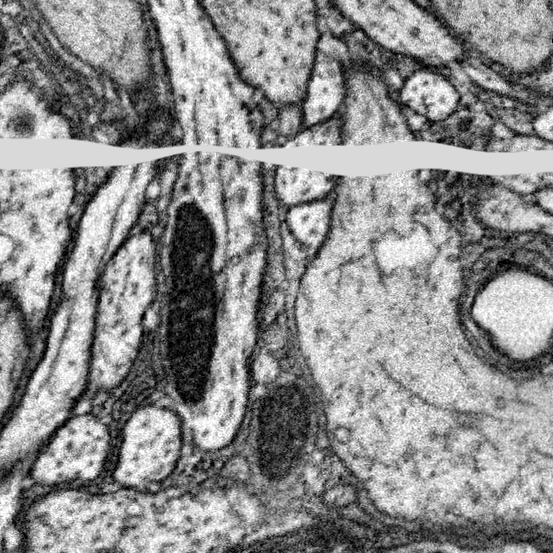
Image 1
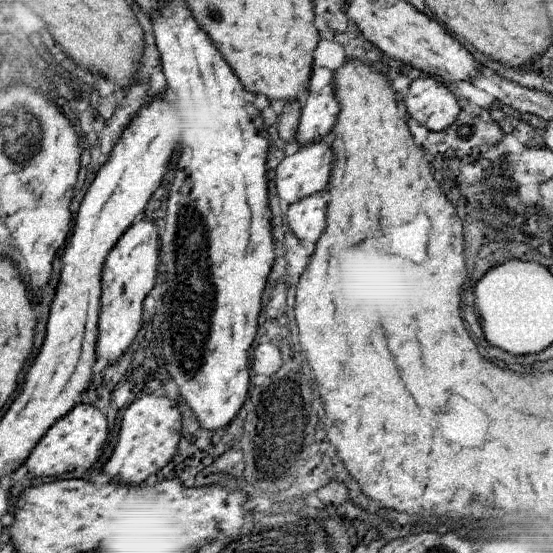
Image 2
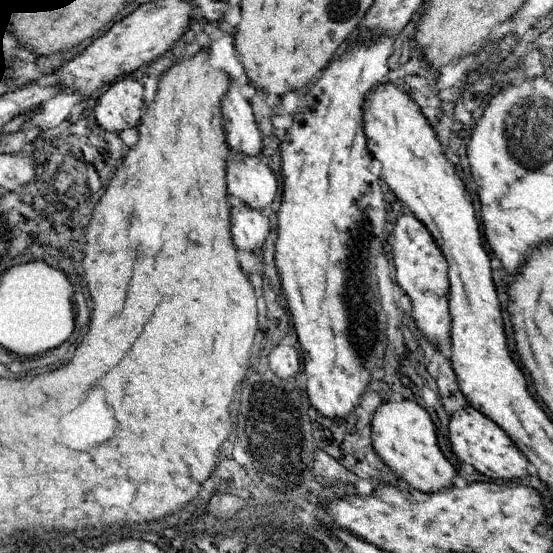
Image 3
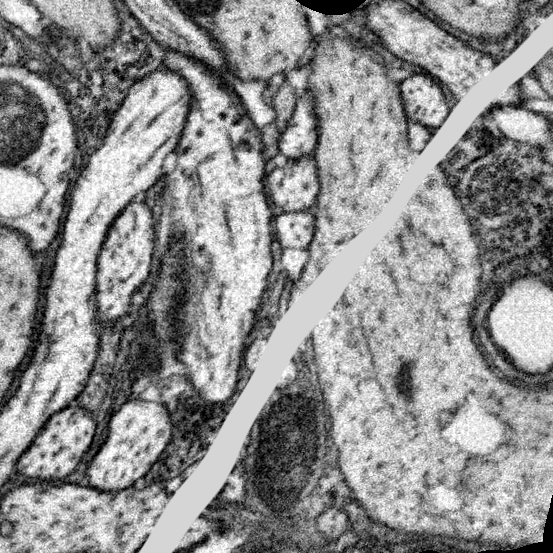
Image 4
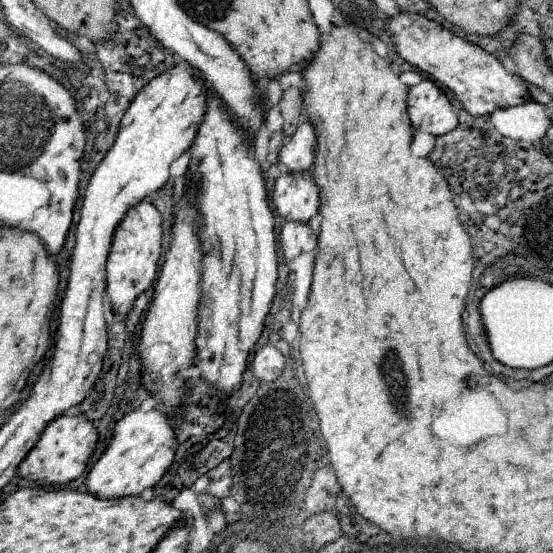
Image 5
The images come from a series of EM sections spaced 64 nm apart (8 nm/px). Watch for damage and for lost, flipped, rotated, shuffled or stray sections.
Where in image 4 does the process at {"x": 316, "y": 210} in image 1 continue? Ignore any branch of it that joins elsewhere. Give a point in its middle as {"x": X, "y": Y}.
{"x": 293, "y": 230}

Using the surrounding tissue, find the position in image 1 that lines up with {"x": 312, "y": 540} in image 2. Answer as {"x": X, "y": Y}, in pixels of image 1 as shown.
{"x": 312, "y": 551}

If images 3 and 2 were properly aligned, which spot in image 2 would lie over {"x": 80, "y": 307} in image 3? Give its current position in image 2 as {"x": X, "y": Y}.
{"x": 472, "y": 307}

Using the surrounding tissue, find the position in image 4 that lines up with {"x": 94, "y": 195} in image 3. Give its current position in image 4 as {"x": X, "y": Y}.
{"x": 466, "y": 201}

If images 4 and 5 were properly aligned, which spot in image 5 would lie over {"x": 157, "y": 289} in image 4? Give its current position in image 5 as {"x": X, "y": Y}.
{"x": 163, "y": 293}

